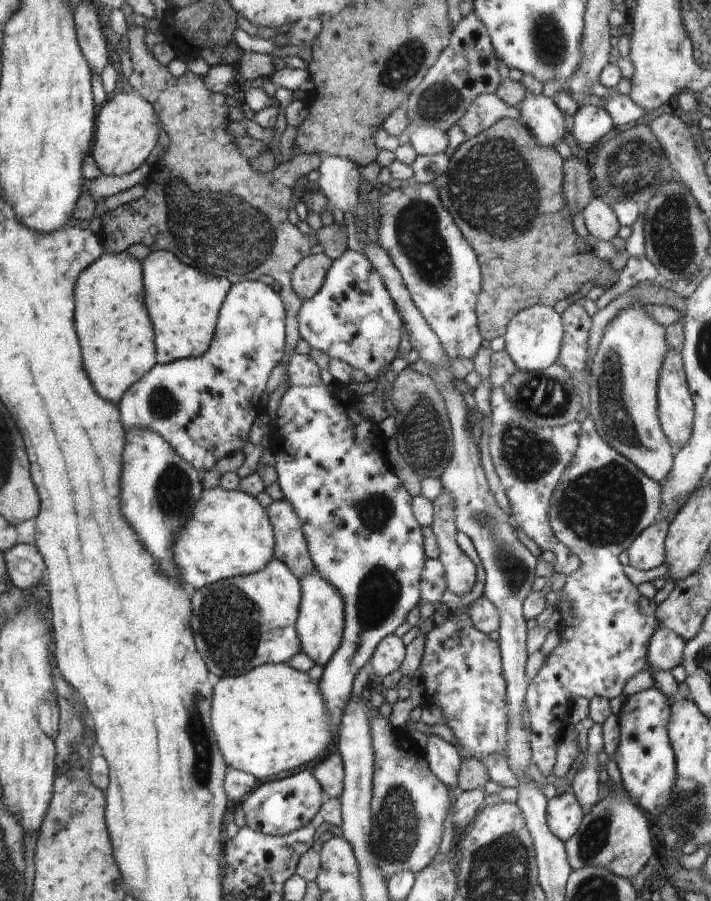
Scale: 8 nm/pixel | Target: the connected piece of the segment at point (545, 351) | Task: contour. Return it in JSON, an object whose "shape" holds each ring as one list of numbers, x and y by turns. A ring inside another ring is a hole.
{"shape":[[534,305,523,309,516,314,514,320,507,326,507,332,503,334,508,356,516,365,518,371,541,371,554,365,559,359,562,346,563,326,561,315,555,308,546,305]]}

